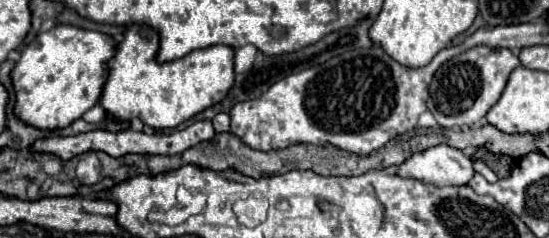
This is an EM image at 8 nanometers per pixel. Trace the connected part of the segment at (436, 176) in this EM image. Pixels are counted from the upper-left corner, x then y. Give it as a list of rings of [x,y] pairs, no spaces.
[[[435,145],[415,153],[397,167],[399,177],[411,177],[431,185],[467,185],[473,173],[471,157],[449,145]]]

